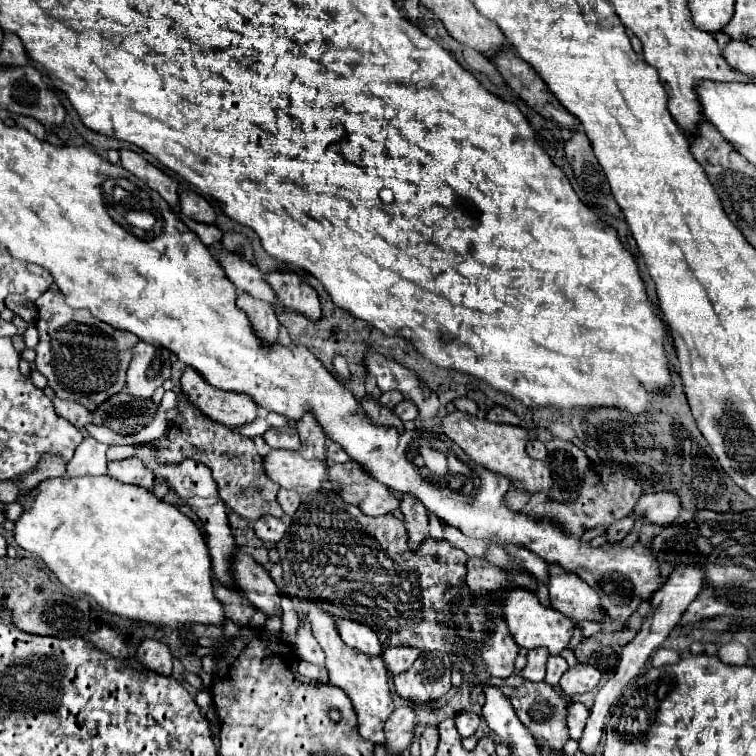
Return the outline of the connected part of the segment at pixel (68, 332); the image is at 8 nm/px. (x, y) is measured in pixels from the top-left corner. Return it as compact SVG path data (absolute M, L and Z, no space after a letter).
M48 289L36 303L38 319L40 319L40 341L36 345L36 369L48 379L48 387L54 389L56 397L76 401L84 405L88 411L96 411L106 399L120 393L126 383L126 369L132 359L132 347L136 345L138 337L132 337L132 333L116 331L110 325L104 325L104 321L92 317L92 313L84 309L72 309L64 303L64 297L60 291Z

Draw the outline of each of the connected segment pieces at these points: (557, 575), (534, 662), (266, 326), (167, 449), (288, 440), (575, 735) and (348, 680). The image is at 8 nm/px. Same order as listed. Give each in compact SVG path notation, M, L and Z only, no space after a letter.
M558 565L548 567L550 571L550 607L564 613L572 621L604 621L600 597L580 577L564 573Z
M544 647L528 651L528 663L522 669L522 677L526 681L542 681L544 673L546 673L546 661L548 661L548 657L550 657L550 653Z
M246 293L238 295L236 299L236 305L240 309L244 309L256 329L256 333L264 339L264 341L276 341L278 339L278 319L276 319L276 313L274 313L274 307L268 305L266 301L260 301L260 299L254 299Z
M184 393L178 395L176 409L182 417L168 423L164 435L152 441L152 445L156 447L158 463L176 465L184 459L194 459L198 463L204 463L212 471L212 477L218 485L218 495L224 501L224 505L234 513L238 513L242 519L256 521L264 515L282 517L284 511L276 501L276 493L280 487L266 477L262 469L262 457L256 453L252 439L242 437L238 431L228 429L204 417L200 411L196 411L194 405L190 405L190 399Z
M268 431L264 433L266 443L272 449L290 449L290 451L298 451L300 449L300 439L296 437L296 433L288 433L288 431Z
M572 703L568 707L568 729L570 729L570 737L572 739L578 741L582 737L582 731L584 731L588 715L590 715L590 711L582 703Z
M292 599L292 603L312 605L308 617L312 623L312 633L326 653L326 667L330 671L330 683L340 687L350 697L352 707L354 707L356 717L358 717L360 735L364 739L376 743L376 745L384 745L386 737L384 737L384 725L382 723L386 723L388 715L394 711L394 705L392 705L392 695L390 695L390 687L388 687L388 673L386 673L386 665L384 665L382 657L364 655L352 647L346 647L342 643L336 627L334 627L334 619L328 613L324 613L318 605L314 605L312 601Z

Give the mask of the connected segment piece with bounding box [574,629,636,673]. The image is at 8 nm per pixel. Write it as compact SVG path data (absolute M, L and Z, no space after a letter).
M620 629L620 631L600 631L588 639L582 639L582 643L576 647L578 663L594 665L596 669L610 671L618 665L622 647L632 641L636 635L634 629Z

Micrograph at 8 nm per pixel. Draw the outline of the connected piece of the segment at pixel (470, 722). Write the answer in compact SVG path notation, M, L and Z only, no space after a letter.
M458 711L456 717L454 717L454 723L456 723L456 729L462 737L470 737L478 731L480 727L480 717L478 715L472 715L472 713L462 713Z

